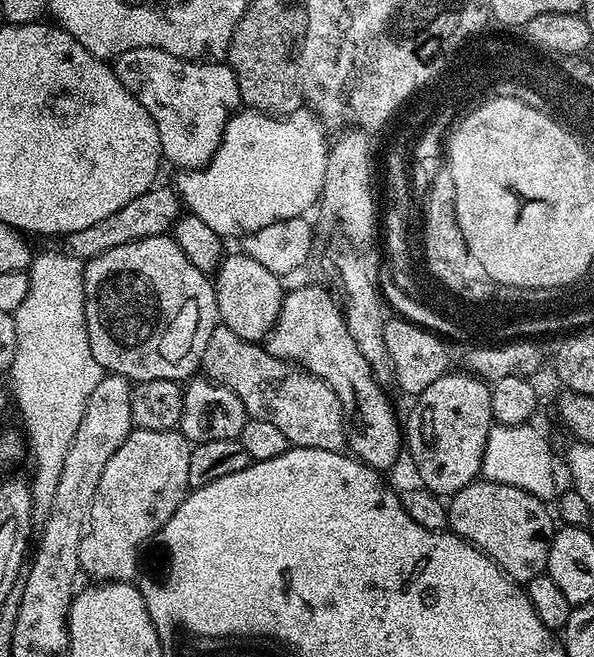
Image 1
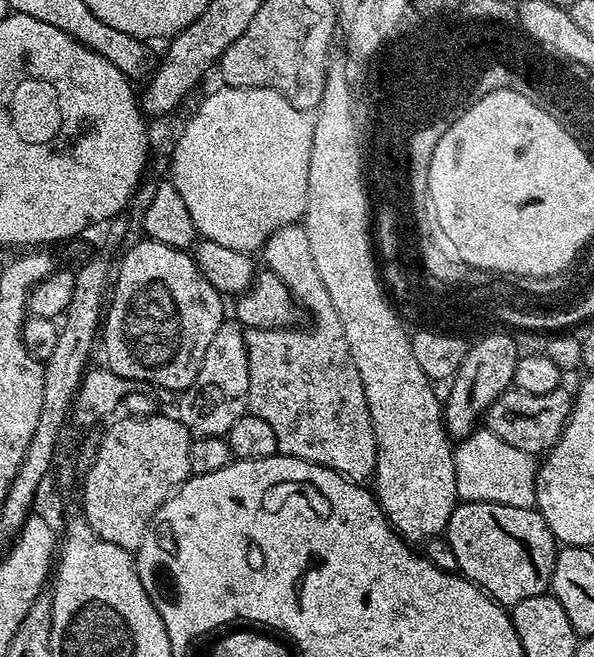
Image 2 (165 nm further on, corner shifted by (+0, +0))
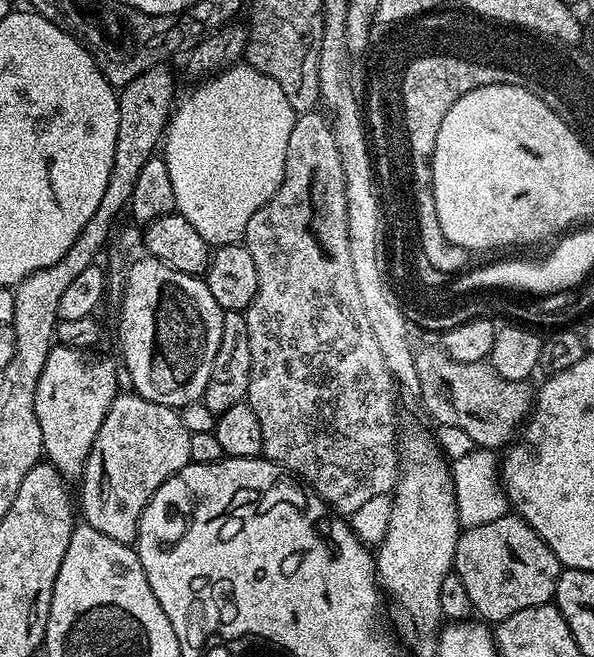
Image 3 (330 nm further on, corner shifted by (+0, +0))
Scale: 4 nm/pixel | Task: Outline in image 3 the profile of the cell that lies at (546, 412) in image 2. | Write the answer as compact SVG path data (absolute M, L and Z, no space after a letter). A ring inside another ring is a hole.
M433 346L433 348L419 348L415 349L415 368L418 378L418 396L424 403L424 408L435 419L435 423L445 424L446 426L458 426L464 433L467 433L467 437L472 438L477 449L491 449L500 450L500 447L511 445L514 437L521 431L522 425L527 421L532 406L534 403L534 388L531 388L531 383L528 380L511 380L510 378L502 378L502 374L498 374L492 369L491 363L488 362L458 362L454 358L450 358L444 353L444 349L439 346Z

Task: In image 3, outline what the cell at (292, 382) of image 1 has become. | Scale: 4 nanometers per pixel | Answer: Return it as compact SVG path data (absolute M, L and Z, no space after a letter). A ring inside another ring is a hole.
M320 110L310 112L301 112L296 117L293 124L293 130L290 131L290 138L287 139L287 147L285 154L285 174L282 178L281 185L278 186L277 192L269 198L265 204L255 212L250 218L250 222L246 222L246 230L244 231L244 239L242 241L244 247L250 250L250 258L254 258L254 270L258 270L258 290L254 294L254 298L250 302L250 306L245 308L243 313L246 318L246 334L250 342L250 386L248 387L248 395L246 397L247 404L254 410L254 414L258 414L258 426L262 426L262 456L263 459L270 460L274 464L280 465L281 468L292 473L293 476L299 478L311 491L315 492L333 513L339 514L341 517L348 518L354 510L358 510L358 506L362 506L370 498L378 498L379 496L389 495L395 489L397 480L400 479L400 449L398 447L398 427L396 428L396 392L398 393L398 385L393 379L390 370L386 366L386 361L382 356L381 347L378 345L376 334L373 333L373 327L370 326L369 319L366 318L365 307L361 301L361 292L358 291L357 279L354 278L353 263L350 260L350 246L347 240L347 210L345 202L339 195L328 196L328 192L336 192L336 194L344 191L343 166L339 158L338 148L334 142L332 125L326 119L325 113ZM328 212L332 212L332 240L328 240Z

